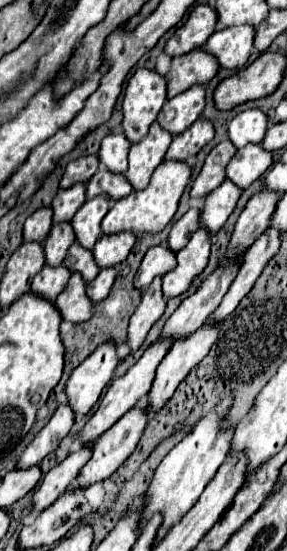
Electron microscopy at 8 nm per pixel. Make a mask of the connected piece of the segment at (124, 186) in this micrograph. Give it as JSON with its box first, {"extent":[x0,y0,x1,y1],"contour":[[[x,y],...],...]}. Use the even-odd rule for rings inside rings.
{"extent":[86,167,132,199],"contour":[[[100,167],[100,171],[96,171],[96,175],[88,181],[86,199],[92,199],[94,195],[100,195],[100,193],[108,193],[110,199],[120,199],[120,197],[132,193],[132,185],[124,177],[126,177],[124,173],[112,173],[112,171]]]}

